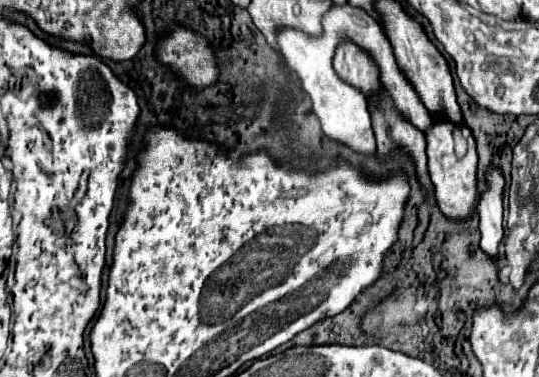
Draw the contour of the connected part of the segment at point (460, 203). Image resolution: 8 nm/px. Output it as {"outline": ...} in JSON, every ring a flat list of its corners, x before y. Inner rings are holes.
{"outline":[[434,118,430,124,430,132,424,132,426,136,426,154,428,154,428,174,434,184,436,200,440,210,448,218,468,218,472,208,476,206,478,192,476,192,476,164,478,164,478,154,476,154,476,140,466,124,448,124,444,118],[454,128,462,130,462,136,466,138,466,152,464,156,458,156,456,150,456,140,454,140]]}

